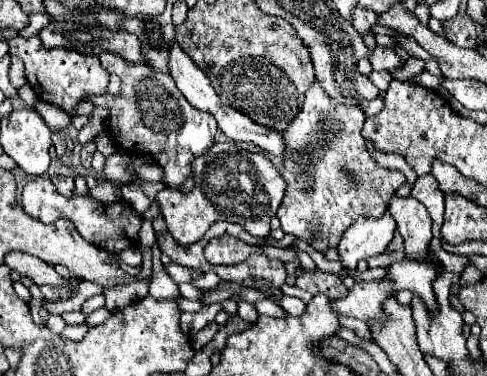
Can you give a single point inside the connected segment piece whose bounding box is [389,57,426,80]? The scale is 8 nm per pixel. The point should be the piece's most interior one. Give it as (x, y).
(413, 66)

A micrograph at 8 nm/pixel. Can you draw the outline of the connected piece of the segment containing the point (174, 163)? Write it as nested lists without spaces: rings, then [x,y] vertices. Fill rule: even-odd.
[[[122,59],[122,95],[116,97],[102,97],[94,99],[96,105],[110,107],[110,119],[108,127],[112,131],[112,139],[118,141],[122,149],[130,149],[132,155],[154,155],[160,167],[164,167],[164,177],[162,183],[170,187],[178,187],[178,175],[188,175],[192,169],[192,161],[200,155],[204,155],[212,145],[214,145],[214,133],[216,133],[216,123],[210,113],[194,109],[186,99],[182,99],[182,93],[178,91],[174,79],[170,75],[158,73],[152,67],[144,63],[128,63]]]

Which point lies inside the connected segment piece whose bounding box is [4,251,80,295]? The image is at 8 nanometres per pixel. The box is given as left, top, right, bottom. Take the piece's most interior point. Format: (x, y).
(41, 273)

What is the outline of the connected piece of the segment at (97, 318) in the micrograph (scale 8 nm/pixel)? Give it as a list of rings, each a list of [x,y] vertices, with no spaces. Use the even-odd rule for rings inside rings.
[[[102,307],[102,309],[94,311],[92,315],[88,315],[88,319],[86,319],[86,325],[88,325],[88,327],[96,327],[96,325],[104,323],[108,317],[110,317],[110,311],[108,311],[106,307]]]

